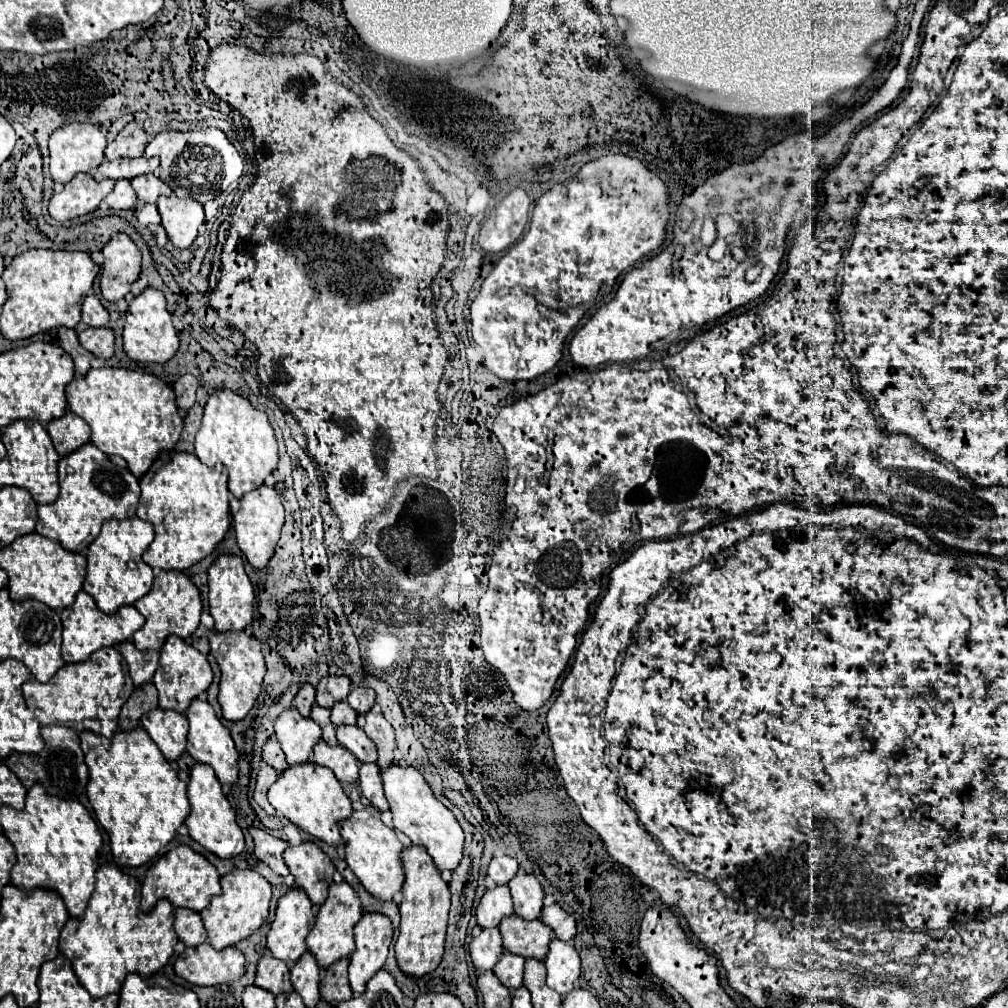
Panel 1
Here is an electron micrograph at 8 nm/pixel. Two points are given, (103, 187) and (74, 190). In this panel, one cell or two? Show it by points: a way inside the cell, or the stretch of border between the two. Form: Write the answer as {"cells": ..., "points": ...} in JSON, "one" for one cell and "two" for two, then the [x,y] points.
{"cells":"one","points":[[88,194]]}

